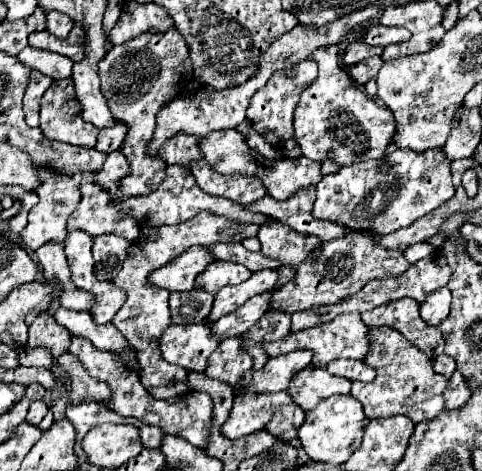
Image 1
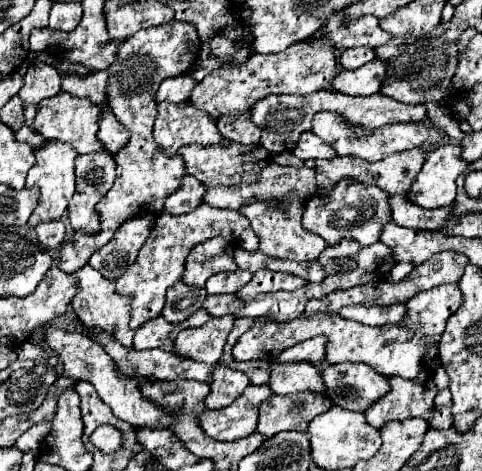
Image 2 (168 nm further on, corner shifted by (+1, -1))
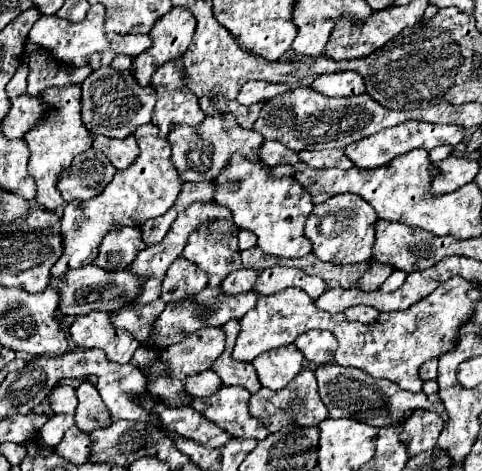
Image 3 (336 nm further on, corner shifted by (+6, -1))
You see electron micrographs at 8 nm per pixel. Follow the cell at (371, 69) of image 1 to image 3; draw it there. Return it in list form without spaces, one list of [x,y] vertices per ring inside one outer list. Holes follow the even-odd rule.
[[[338,71],[330,75],[318,75],[312,79],[310,87],[328,97],[346,97],[346,95],[360,95],[366,91],[364,79],[354,71]]]

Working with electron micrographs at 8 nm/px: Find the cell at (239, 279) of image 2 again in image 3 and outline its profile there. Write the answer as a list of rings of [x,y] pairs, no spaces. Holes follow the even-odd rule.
[[[238,269],[238,271],[232,271],[232,273],[220,283],[220,289],[222,289],[226,295],[238,295],[238,293],[252,291],[256,277],[258,277],[258,273],[256,273],[254,269]]]

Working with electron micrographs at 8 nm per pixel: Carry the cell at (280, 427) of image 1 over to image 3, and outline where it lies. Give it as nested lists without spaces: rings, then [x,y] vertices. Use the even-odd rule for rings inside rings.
[[[302,369],[300,377],[296,377],[296,381],[292,381],[292,385],[286,385],[280,391],[270,391],[270,389],[262,387],[258,393],[254,393],[250,397],[248,409],[250,409],[250,415],[256,417],[268,429],[268,433],[276,433],[278,429],[282,429],[286,425],[300,425],[300,427],[314,425],[316,427],[322,419],[328,417],[328,409],[324,409],[324,403],[318,395],[314,371],[310,371],[310,369]]]

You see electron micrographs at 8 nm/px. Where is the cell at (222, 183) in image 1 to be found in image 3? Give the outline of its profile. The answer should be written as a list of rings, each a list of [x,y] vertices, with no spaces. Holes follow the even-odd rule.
[[[214,113],[204,119],[200,133],[196,133],[196,129],[180,127],[172,129],[168,141],[172,145],[172,163],[184,181],[214,181],[230,165],[234,153],[244,155],[252,163],[258,163],[258,151],[262,147],[264,137],[260,137],[260,133],[256,133],[254,129],[240,129],[232,113]]]

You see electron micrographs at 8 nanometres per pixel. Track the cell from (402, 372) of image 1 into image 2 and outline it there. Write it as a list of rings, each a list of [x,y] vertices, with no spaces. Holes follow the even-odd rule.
[[[423,371],[413,381],[389,377],[389,383],[391,391],[365,413],[369,425],[381,429],[387,421],[403,421],[411,417],[429,419],[433,415],[433,397],[437,395],[437,387],[429,371]]]

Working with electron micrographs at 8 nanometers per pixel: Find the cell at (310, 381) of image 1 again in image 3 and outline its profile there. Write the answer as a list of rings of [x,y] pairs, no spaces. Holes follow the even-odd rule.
[[[288,345],[284,349],[276,349],[276,353],[264,353],[264,357],[256,357],[252,365],[262,387],[278,391],[302,371],[302,361],[302,353],[294,345]]]

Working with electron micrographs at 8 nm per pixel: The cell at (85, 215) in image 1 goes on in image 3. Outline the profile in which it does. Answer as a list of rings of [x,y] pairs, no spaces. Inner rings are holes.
[[[88,149],[74,157],[68,171],[60,181],[60,193],[66,203],[72,201],[88,201],[104,191],[104,187],[112,181],[116,169],[104,157],[104,153],[96,153]]]

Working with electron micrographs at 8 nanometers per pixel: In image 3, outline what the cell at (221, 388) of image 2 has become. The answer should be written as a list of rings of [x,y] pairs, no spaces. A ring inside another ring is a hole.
[[[222,385],[212,397],[194,397],[192,407],[232,437],[264,439],[268,431],[248,413],[248,399],[250,393],[246,389]]]

